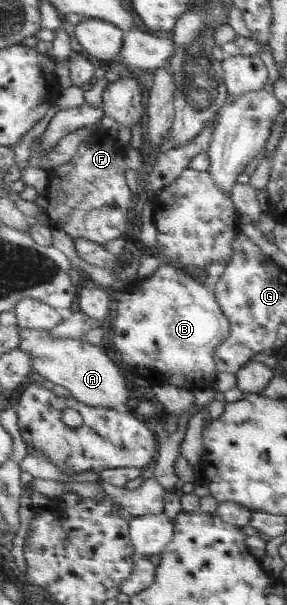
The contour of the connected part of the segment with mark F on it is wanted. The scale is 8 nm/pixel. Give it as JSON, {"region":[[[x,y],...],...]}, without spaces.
{"region":[[[97,131],[80,145],[77,155],[69,162],[59,166],[56,172],[50,173],[50,188],[46,193],[50,204],[46,214],[50,218],[52,228],[72,235],[75,239],[87,239],[97,244],[106,245],[128,234],[128,214],[132,209],[132,188],[126,178],[128,164],[124,159],[128,147],[116,137],[99,134]]]}

